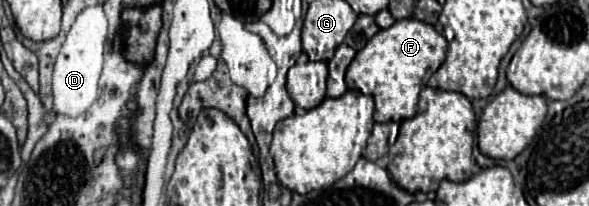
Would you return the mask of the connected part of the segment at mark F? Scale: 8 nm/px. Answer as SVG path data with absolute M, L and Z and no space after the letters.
M416 18L396 20L390 28L374 34L368 44L358 50L346 70L346 86L370 94L376 102L376 122L402 122L416 114L418 94L428 78L440 68L448 52L448 42L430 24Z

